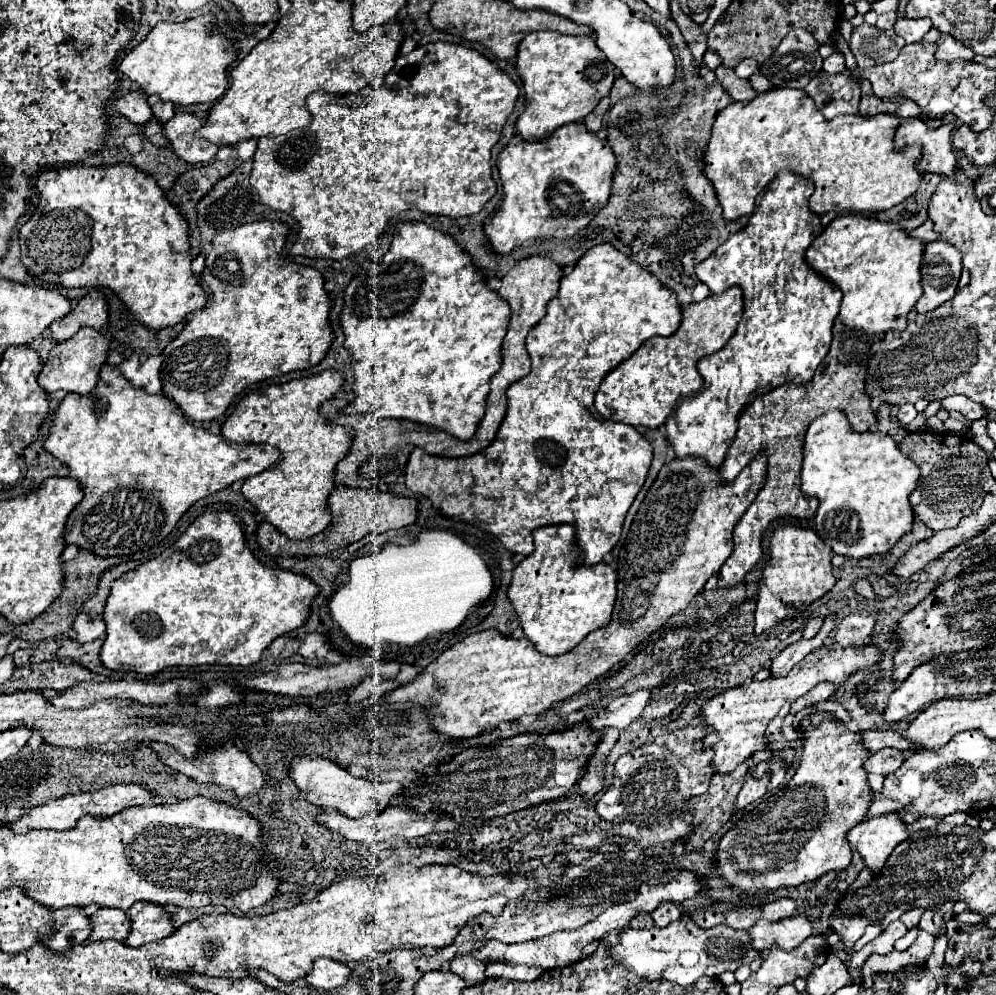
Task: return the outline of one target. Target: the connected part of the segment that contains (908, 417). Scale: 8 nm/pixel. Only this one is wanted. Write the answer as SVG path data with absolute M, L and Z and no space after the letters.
M904 404L898 407L898 419L899 421L907 425L909 424L918 414L917 410L914 407L914 404Z

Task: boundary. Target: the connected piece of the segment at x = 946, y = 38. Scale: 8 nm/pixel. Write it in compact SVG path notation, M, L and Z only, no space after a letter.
M942 34L938 40L938 50L936 50L936 58L944 60L944 62L952 62L952 60L972 60L976 54L964 46L960 40L952 38L950 34Z

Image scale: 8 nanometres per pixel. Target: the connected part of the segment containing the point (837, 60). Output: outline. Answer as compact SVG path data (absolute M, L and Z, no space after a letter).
M832 52L832 56L828 56L824 60L824 70L828 74L840 74L846 70L846 62L844 62L844 54L842 52Z

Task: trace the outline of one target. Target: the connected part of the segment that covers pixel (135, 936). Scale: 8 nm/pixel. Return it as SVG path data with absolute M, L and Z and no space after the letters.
M136 902L132 908L126 910L126 914L130 918L130 934L124 940L126 946L140 948L148 942L162 940L164 936L170 936L174 932L170 914L158 904Z

